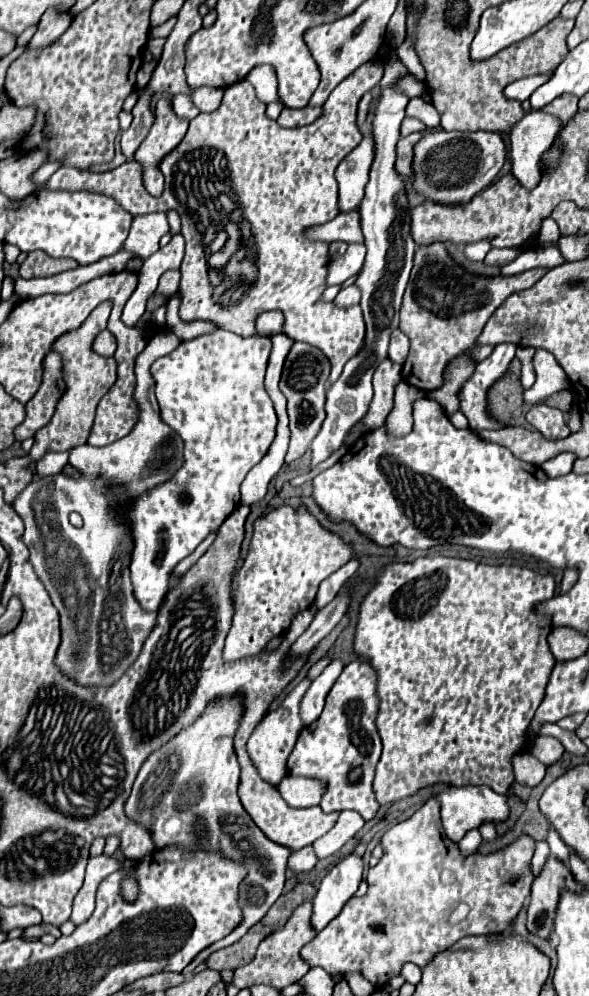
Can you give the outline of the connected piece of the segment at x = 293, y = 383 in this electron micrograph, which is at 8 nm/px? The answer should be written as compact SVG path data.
M295 342L291 346L291 352L285 358L285 366L283 366L283 374L281 374L281 382L279 388L287 398L287 414L289 414L289 430L291 430L291 442L289 442L289 452L285 456L285 463L301 458L309 444L313 442L313 438L317 436L323 420L325 420L325 386L327 386L327 378L329 378L329 360L327 356L305 342Z

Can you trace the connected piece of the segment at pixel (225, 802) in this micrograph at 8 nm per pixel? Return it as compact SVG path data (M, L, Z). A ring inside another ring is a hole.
M225 696L213 700L207 706L207 712L203 712L195 724L179 730L169 740L169 744L163 744L163 748L155 750L143 762L133 784L133 792L127 800L127 816L151 828L155 848L165 848L171 844L179 844L187 850L227 848L227 856L231 860L243 860L243 864L249 868L239 892L239 904L245 916L241 926L237 926L227 938L199 952L183 970L185 976L205 962L215 950L241 940L247 930L269 912L269 908L281 896L286 881L289 850L275 842L255 842L255 836L264 837L265 834L255 826L237 796L241 768L233 750L233 738L241 716L243 696Z

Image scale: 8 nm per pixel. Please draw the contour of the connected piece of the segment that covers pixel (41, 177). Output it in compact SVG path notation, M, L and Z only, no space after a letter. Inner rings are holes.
M43 164L35 174L33 174L33 180L35 180L35 184L41 184L41 182L47 182L51 176L53 176L53 172L57 170L57 168L61 168L61 164Z

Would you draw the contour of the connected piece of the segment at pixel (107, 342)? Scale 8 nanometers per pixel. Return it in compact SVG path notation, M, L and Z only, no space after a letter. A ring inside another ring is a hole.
M109 330L99 332L97 338L93 340L93 352L97 354L115 354L115 350L117 350L117 342Z

